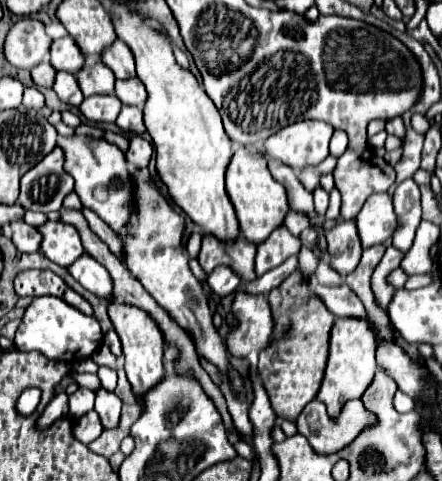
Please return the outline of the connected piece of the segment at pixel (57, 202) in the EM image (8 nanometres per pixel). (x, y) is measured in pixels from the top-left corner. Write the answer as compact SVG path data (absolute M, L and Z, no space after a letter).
M56 147L22 177L18 203L30 211L58 211L62 207L62 199L74 189L74 179L62 165L64 151Z

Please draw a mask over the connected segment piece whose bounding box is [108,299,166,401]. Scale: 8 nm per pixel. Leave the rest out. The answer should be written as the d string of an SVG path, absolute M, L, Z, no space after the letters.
M116 299L108 301L108 317L114 325L114 331L118 333L120 341L122 341L122 349L126 355L126 375L128 381L136 393L136 399L140 401L144 391L148 391L150 387L154 387L164 375L164 365L162 365L162 353L164 353L164 333L158 327L158 323L142 309L134 307L134 305L126 305L126 303L118 303Z

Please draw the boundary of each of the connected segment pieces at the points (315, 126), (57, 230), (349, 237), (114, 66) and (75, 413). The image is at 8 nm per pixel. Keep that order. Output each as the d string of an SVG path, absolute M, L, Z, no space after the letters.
M300 121L290 127L284 127L282 131L272 135L270 139L266 139L266 155L270 159L278 159L280 163L286 163L288 167L294 167L294 169L314 167L330 155L328 143L330 143L332 133L334 133L334 129L324 121Z
M48 221L36 229L42 235L40 251L44 251L50 261L62 267L70 267L70 263L74 263L74 259L84 253L84 247L78 239L78 231L74 231L74 227L70 227L68 223Z
M338 221L330 231L328 231L328 257L330 257L330 267L338 271L340 275L352 273L362 255L362 245L356 229L356 221Z
M116 39L108 49L104 49L100 57L102 57L102 63L108 65L118 79L130 79L136 75L132 51L120 39Z
M80 387L76 393L70 395L70 417L72 419L78 419L92 409L94 409L94 391Z

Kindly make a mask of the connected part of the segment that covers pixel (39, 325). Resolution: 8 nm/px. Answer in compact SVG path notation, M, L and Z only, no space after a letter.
M36 297L24 313L14 345L18 351L38 351L48 359L68 359L72 365L88 359L102 345L102 331L94 315L88 317L58 297Z

